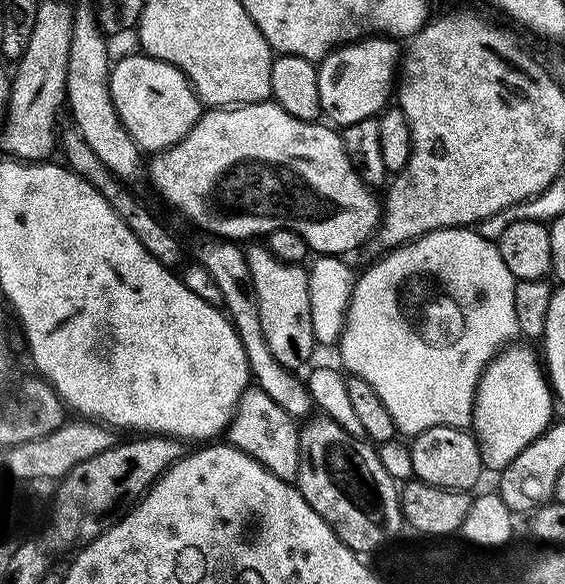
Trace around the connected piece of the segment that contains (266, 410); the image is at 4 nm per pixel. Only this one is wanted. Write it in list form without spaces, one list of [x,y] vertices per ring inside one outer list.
[[[250,385],[236,402],[232,420],[226,428],[226,439],[231,446],[258,461],[274,477],[295,480],[300,464],[300,433],[297,420],[291,419],[286,412],[278,409],[261,387]]]

